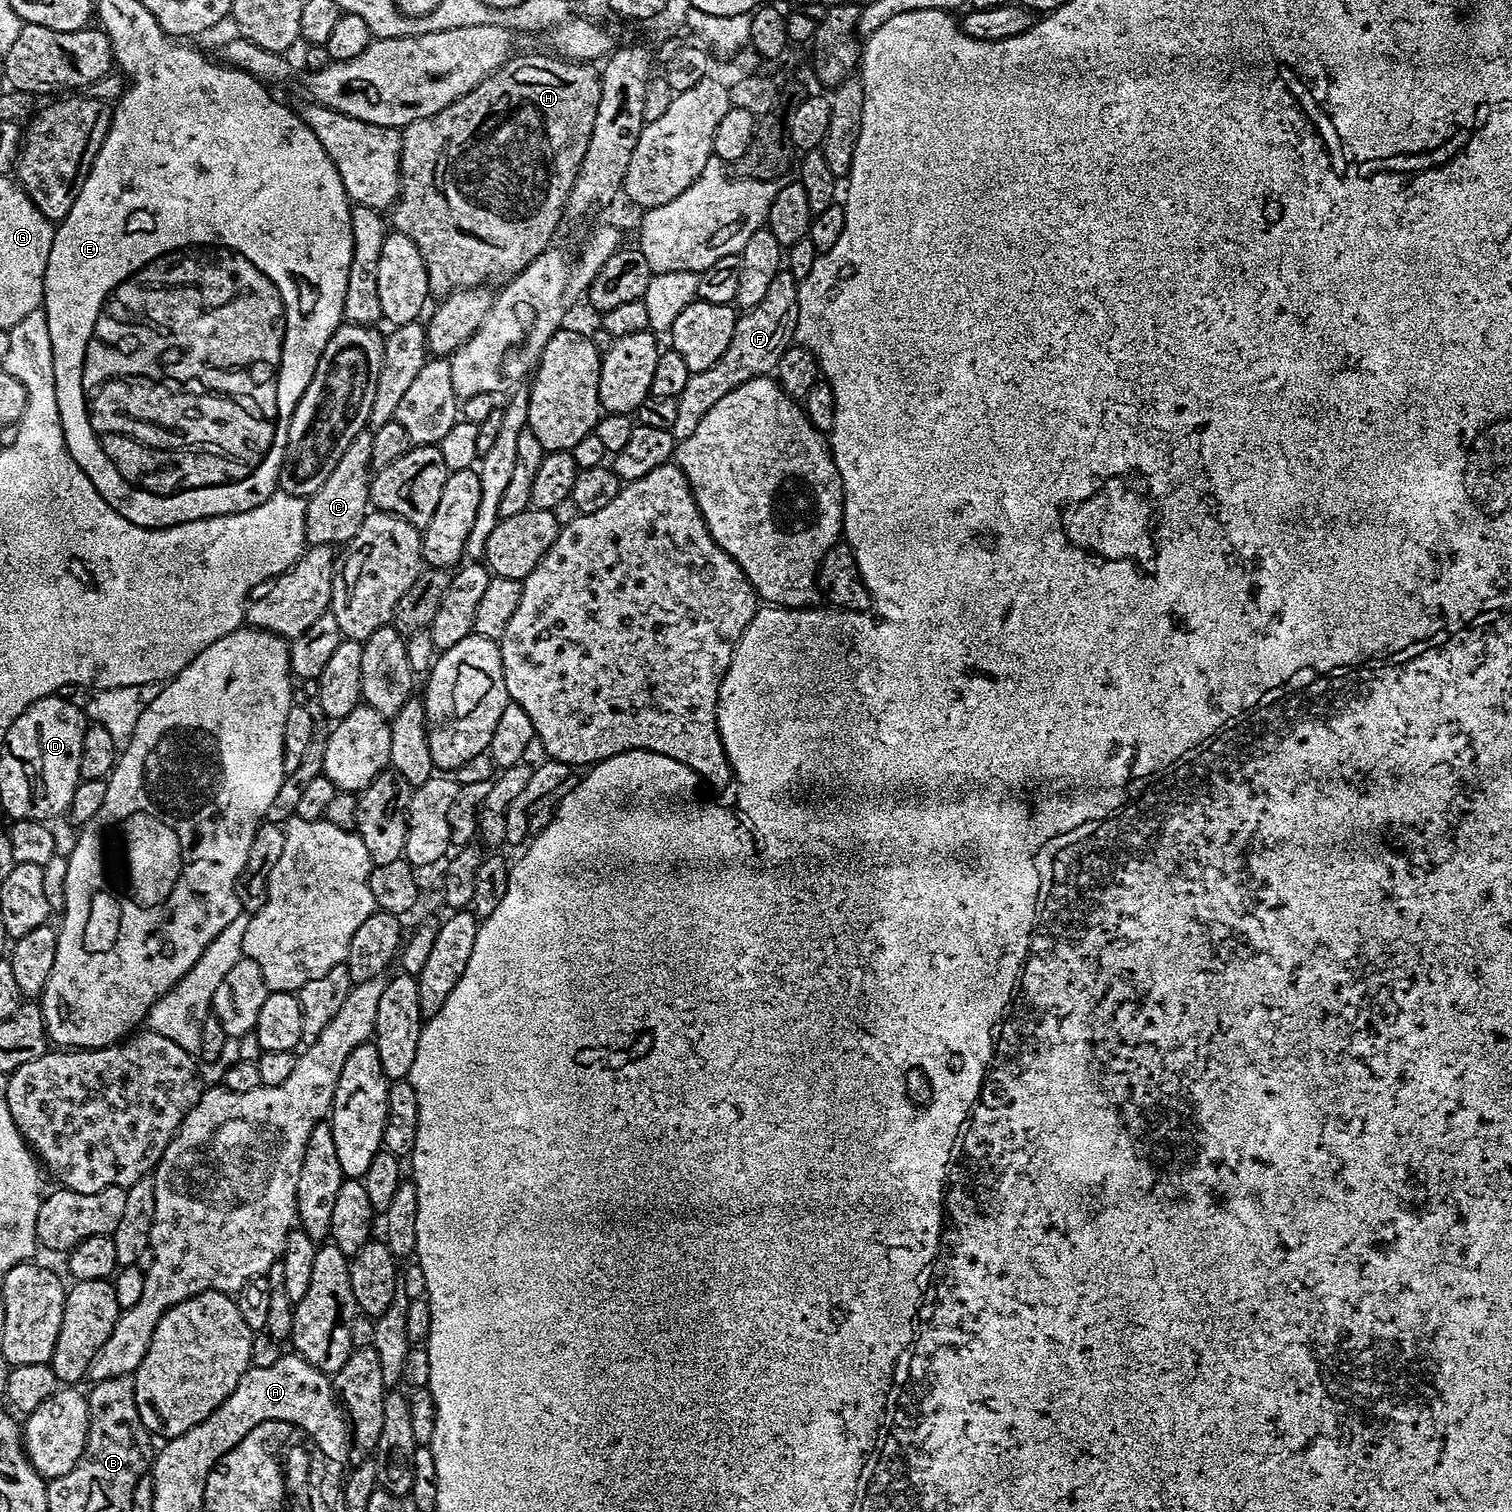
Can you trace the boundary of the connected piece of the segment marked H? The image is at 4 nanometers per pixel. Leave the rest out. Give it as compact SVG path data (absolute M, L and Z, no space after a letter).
M513 55L498 70L486 77L470 94L458 98L438 114L410 122L402 130L400 137L400 194L391 209L390 224L395 231L406 234L418 246L422 262L428 275L428 291L433 297L443 298L458 292L461 288L479 288L487 285L487 280L507 282L517 276L538 254L542 254L553 243L552 235L566 212L568 195L574 184L574 178L580 169L586 146L590 142L590 130L594 130L594 114L598 110L600 97L600 73L591 63L573 62L555 55L520 56Z

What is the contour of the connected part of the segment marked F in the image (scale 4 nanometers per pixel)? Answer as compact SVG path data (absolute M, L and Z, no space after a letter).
M782 270L774 278L774 282L770 282L766 290L766 298L762 298L762 302L758 302L758 306L741 311L737 315L734 338L730 338L730 346L726 346L726 354L722 354L722 358L718 358L714 366L701 372L693 372L682 394L676 397L678 410L670 429L676 441L690 438L690 434L698 430L698 422L706 418L706 410L710 410L714 402L726 398L730 390L742 386L742 382L750 382L755 376L769 375L775 369L782 354L794 340L798 318L799 289L797 280L786 270Z

